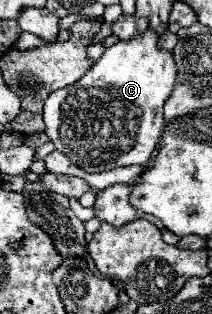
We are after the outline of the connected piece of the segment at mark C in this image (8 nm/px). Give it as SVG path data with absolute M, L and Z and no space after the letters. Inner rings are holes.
M147 30L133 40L121 40L75 84L45 100L45 134L73 164L85 172L147 164L163 134L163 104L173 92L177 66L171 52L157 46L159 36Z

